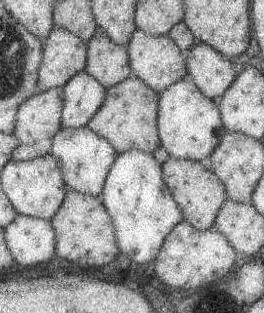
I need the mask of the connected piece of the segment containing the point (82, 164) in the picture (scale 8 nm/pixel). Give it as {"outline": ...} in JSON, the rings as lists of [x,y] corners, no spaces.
{"outline":[[[89,126],[77,129],[63,127],[54,139],[51,153],[61,164],[70,189],[96,197],[102,197],[107,178],[119,155],[109,140],[94,132]]]}

